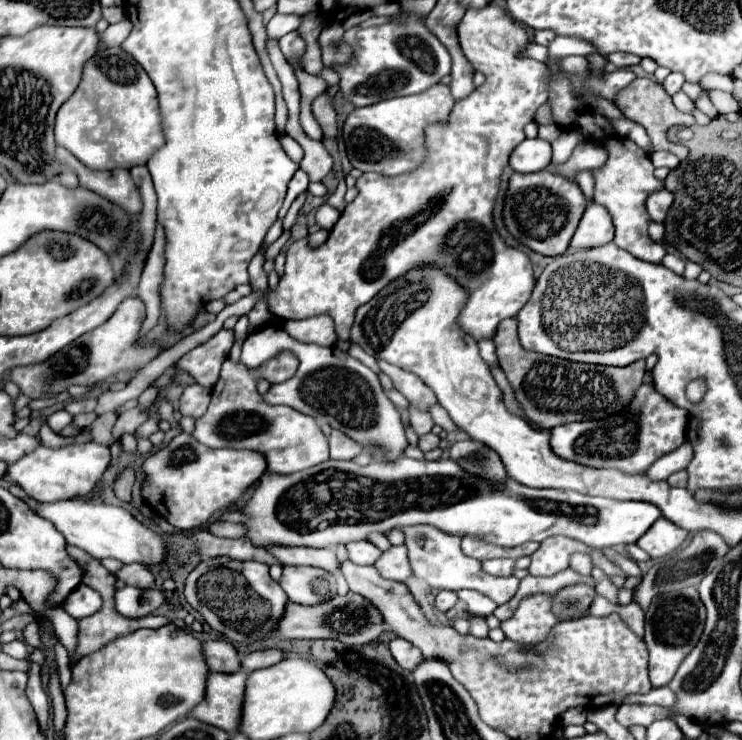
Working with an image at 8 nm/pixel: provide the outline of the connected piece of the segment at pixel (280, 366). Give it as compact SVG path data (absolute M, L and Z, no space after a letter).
M279 354L259 370L249 370L227 358L219 382L213 386L209 410L195 422L193 438L209 448L255 450L263 454L271 474L293 474L329 460L327 438L311 416L289 406L271 406L255 390L255 378L267 378L267 370L271 370L271 376L285 376L287 370L297 370L297 358L293 354Z

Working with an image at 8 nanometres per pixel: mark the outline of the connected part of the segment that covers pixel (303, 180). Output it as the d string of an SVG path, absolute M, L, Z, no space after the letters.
M299 168L299 170L295 172L295 176L291 178L291 182L287 184L287 196L285 196L285 202L283 202L281 210L279 210L279 218L285 218L285 212L289 210L289 204L291 204L301 192L307 190L307 184L309 184L309 178L307 178L307 174Z

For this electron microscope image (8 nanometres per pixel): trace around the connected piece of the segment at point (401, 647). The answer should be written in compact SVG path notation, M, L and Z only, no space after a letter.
M403 638L391 640L389 648L391 648L391 654L393 654L393 658L397 660L397 664L403 666L405 670L411 670L411 672L413 672L415 666L423 660L419 648L415 648L411 642L407 642L407 640L403 640Z

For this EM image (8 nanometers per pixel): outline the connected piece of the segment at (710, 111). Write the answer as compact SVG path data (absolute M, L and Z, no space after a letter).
M703 90L703 94L695 100L695 106L697 106L697 110L701 110L703 114L707 114L709 118L715 118L719 112L717 112L717 108L711 104L711 100L709 100L709 96L707 96L707 92Z

